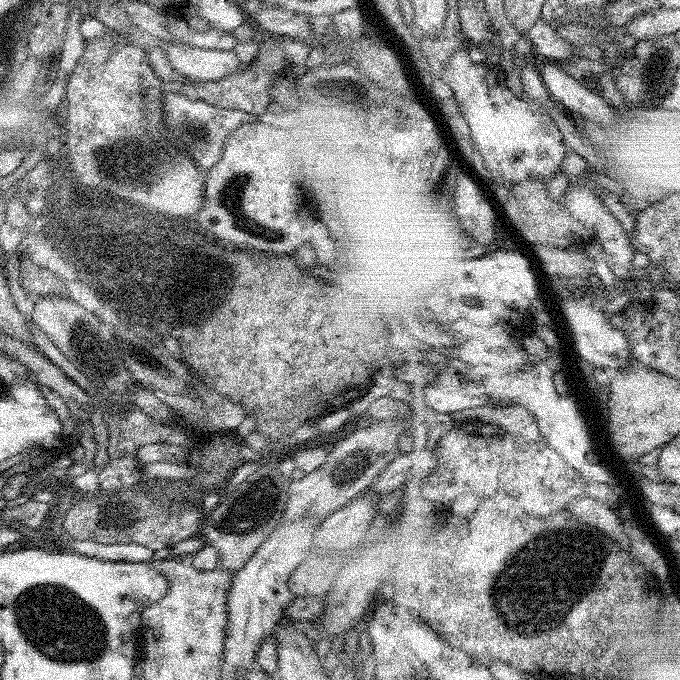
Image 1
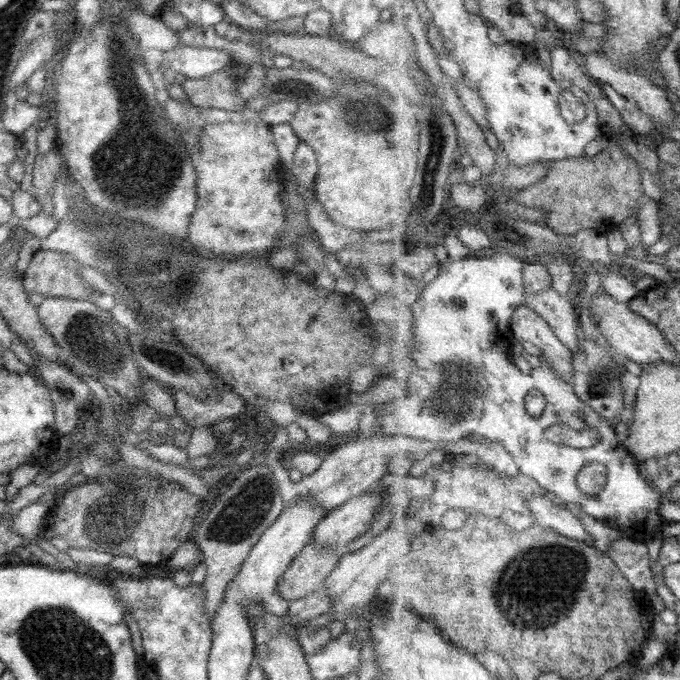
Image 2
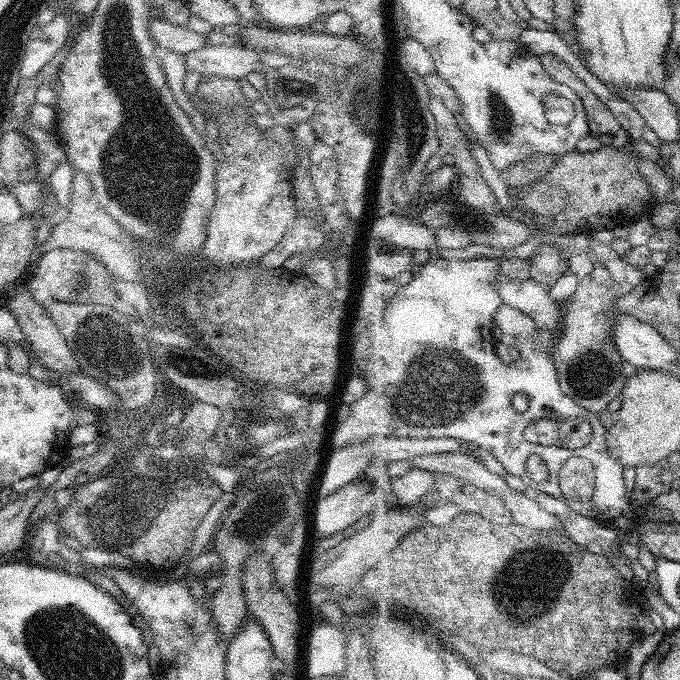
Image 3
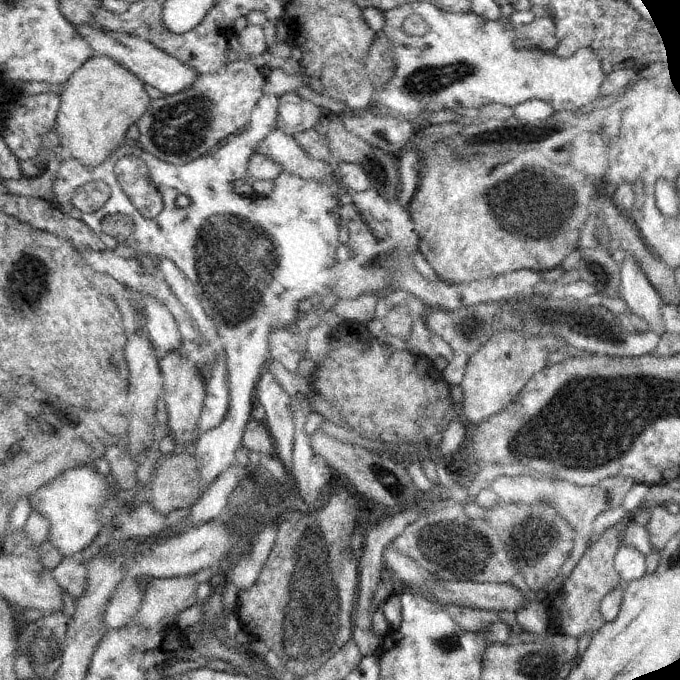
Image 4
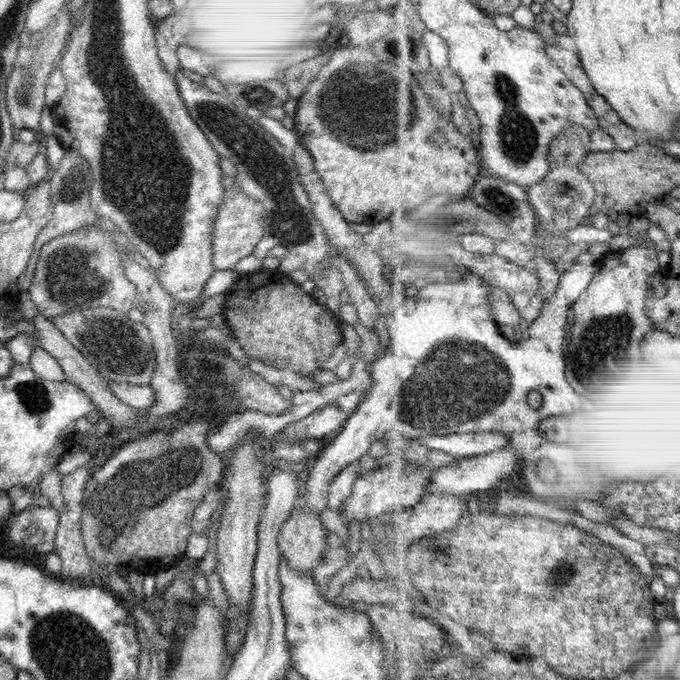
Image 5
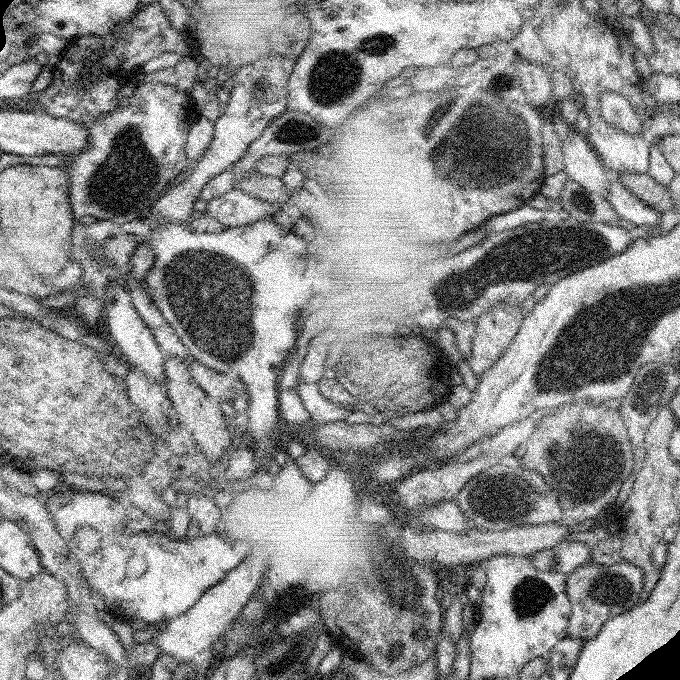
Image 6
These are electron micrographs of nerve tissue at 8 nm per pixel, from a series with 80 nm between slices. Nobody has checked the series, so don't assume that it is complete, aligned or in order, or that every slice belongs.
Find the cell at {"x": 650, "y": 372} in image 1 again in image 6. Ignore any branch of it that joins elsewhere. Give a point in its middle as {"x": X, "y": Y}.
{"x": 33, "y": 217}

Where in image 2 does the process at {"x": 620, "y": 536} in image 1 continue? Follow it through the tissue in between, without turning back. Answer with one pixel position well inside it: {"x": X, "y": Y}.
{"x": 549, "y": 516}

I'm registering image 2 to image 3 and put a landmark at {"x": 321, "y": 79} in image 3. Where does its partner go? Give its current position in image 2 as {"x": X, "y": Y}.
{"x": 301, "y": 77}

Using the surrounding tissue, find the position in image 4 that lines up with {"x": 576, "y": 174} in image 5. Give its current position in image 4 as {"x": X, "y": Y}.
{"x": 358, "y": 57}

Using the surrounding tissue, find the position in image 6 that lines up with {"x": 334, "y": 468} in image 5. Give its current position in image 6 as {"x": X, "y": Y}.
{"x": 257, "y": 445}

